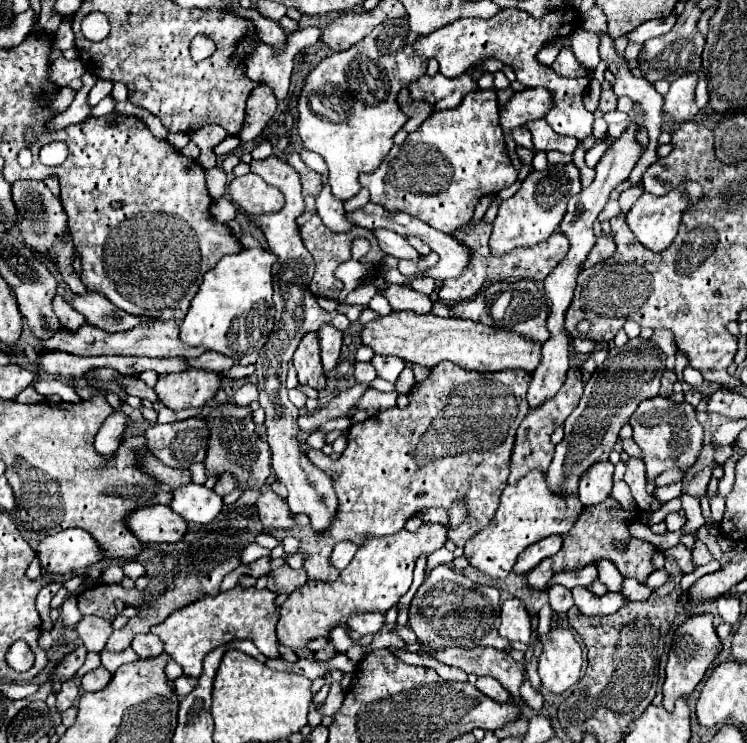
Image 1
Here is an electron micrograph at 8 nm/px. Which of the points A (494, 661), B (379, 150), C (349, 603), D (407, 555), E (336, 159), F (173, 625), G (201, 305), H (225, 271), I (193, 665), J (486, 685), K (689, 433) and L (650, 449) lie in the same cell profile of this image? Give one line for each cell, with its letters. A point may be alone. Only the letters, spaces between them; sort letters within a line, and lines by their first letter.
A
B E
C D
F I
G H
J
K L

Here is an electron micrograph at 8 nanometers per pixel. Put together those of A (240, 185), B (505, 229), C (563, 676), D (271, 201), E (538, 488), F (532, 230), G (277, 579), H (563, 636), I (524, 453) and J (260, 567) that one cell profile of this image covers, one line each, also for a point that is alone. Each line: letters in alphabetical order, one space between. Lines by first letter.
A D
B F
C H
E
G
I
J

